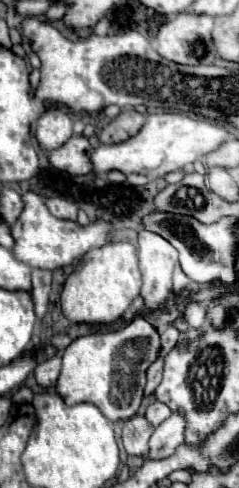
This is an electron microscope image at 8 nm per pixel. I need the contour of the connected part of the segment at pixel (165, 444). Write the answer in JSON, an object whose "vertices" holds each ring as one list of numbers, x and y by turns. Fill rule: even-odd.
{"vertices":[[172,412,168,420,164,420,150,438,148,458,168,458,174,450,184,442,186,418,180,412]]}

